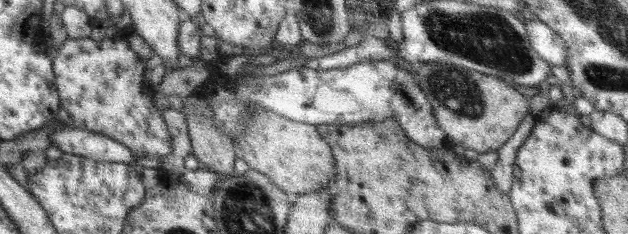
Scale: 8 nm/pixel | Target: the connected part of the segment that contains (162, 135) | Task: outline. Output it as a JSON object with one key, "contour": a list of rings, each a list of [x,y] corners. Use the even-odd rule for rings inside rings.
{"contour":[[[90,37],[66,39],[63,45],[52,54],[52,67],[56,80],[61,106],[70,114],[72,125],[104,134],[135,151],[135,155],[145,157],[157,155],[159,160],[171,151],[171,136],[165,126],[163,116],[158,112],[153,94],[143,92],[143,61],[131,50],[123,38],[106,38],[104,42]]]}

